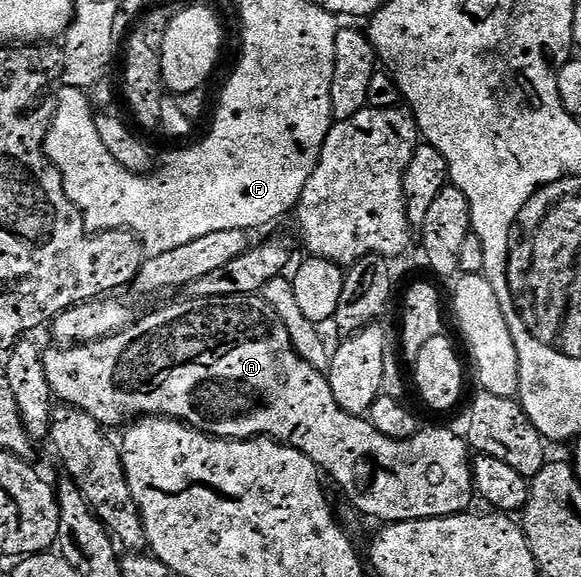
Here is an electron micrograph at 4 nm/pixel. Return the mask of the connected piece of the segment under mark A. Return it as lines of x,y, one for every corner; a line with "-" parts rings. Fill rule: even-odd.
260,294
256,295
236,295
235,297
203,297
202,299
191,299
188,297
182,298
182,303
173,303
170,307
161,307
158,311
153,311
150,315
145,315
142,317
134,318
133,322
129,324
129,326
124,327
122,331
116,331
113,335
108,335
107,337
103,337
99,341
95,341
94,343
83,343
80,345
53,345
53,348
46,350
44,352
43,358
45,360
45,372
47,373
47,381
51,385
51,389
53,390
54,396
64,406
66,407
74,407
75,409
83,409
83,413
87,413
91,417
95,417
95,421
99,421
101,426
106,429
112,429
112,427
117,427
120,425
124,419
129,419
128,421
136,420
138,417
164,417
167,419
178,419
180,423
185,423
188,427
194,427
197,431
203,432
205,435
211,435
215,439
273,439
276,443
286,443
288,447
293,447
299,453
303,453
304,455
311,460
318,469
320,469
326,476
329,475
331,478
337,482
337,487
342,491
343,494
349,498
349,503
354,507
357,511
362,511
365,515
370,515
373,519
382,519
380,522
382,524
388,525
390,523
402,523
403,521
411,521
412,519
438,519
439,517
443,517
444,515
450,517
456,517
462,513
468,512
470,510
469,502
472,499
475,499
475,488
473,485
473,465
471,462
471,448
466,442
464,438
461,439
456,435
453,431
448,431
445,427
429,427
426,429
419,429
416,433
410,437
410,439
403,440
393,440
391,437
384,436
383,433
377,430
375,425
370,423
368,418
352,415
351,413
347,413
343,408
339,405
339,401
335,401
335,393
331,393
331,385
329,384
329,376
326,374
324,370
319,368
315,368
308,363
307,360
304,360
303,357
300,356
300,353
296,351
293,347
291,334
288,333
287,325
283,320
280,319
279,313
276,312
276,309
273,308
265,298
263,298

